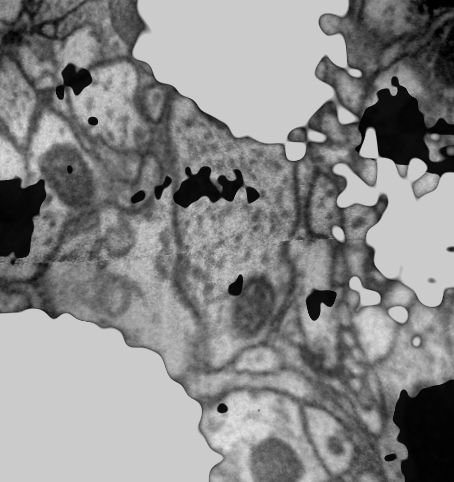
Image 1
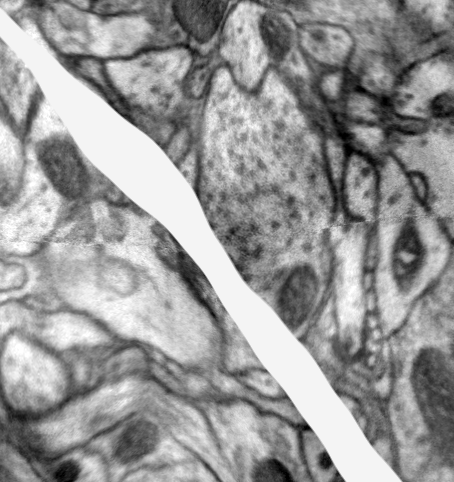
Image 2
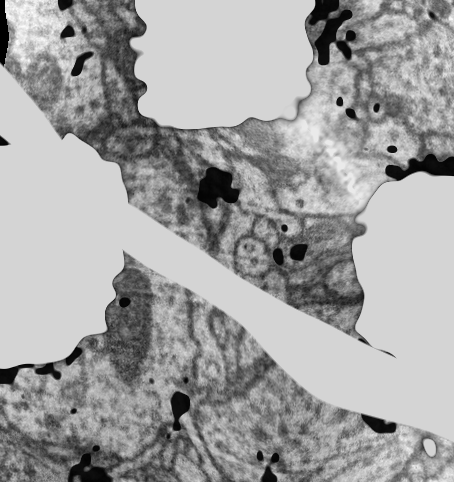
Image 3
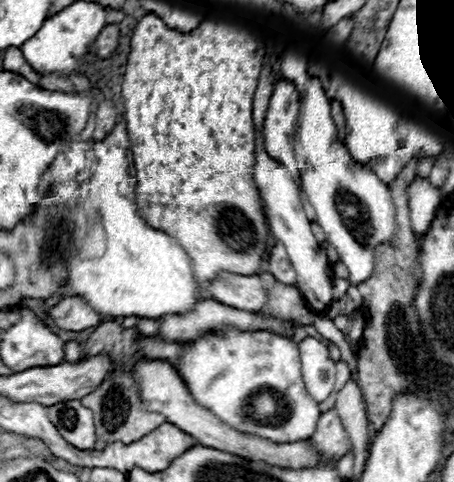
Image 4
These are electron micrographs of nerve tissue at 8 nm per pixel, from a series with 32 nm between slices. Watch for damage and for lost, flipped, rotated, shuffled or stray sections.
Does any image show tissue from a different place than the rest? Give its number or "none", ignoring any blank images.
3

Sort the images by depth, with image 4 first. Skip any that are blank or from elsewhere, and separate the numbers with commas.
4, 2, 1

